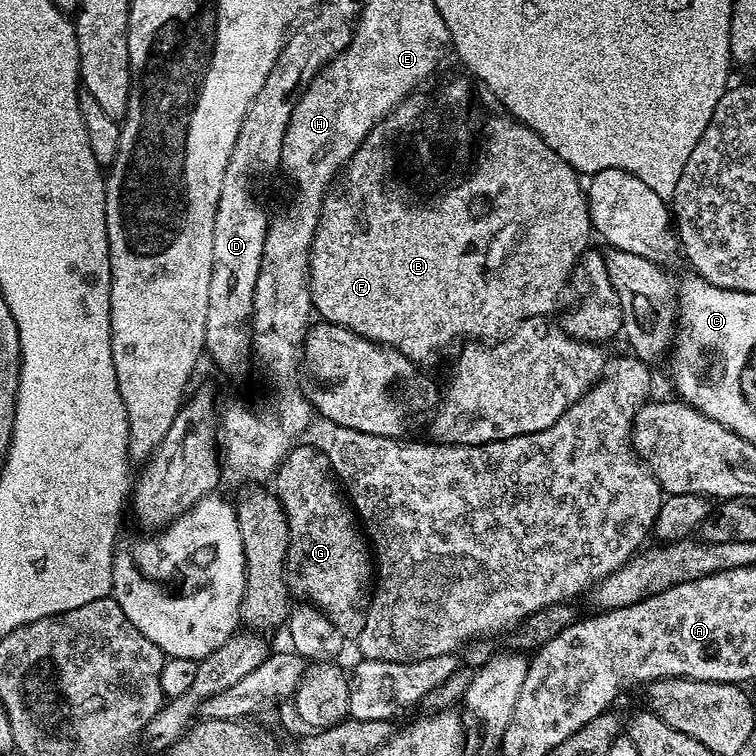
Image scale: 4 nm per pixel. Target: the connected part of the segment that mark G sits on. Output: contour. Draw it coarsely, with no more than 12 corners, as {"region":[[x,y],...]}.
{"region":[[323,447],[274,475],[285,580],[346,638],[374,591],[367,535]]}

